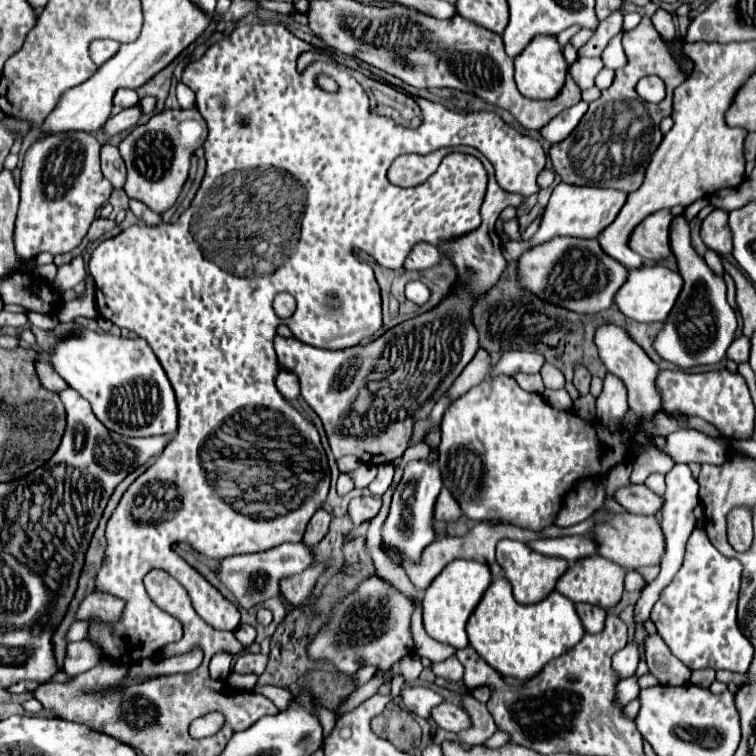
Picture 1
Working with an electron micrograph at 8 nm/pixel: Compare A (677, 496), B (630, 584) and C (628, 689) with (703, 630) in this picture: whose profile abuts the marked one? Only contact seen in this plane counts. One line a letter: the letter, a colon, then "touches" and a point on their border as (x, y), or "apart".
A: touches (676, 572)
B: apart
C: apart

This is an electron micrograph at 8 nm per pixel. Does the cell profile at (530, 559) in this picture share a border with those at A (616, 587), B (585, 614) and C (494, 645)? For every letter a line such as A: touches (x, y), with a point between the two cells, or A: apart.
A: touches (560, 576)
B: apart
C: touches (519, 601)

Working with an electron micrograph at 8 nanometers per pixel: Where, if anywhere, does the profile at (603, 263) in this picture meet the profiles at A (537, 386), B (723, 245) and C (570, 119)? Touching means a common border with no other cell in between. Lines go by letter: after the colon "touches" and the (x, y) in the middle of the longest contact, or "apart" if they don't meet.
A: apart
B: apart
C: apart

